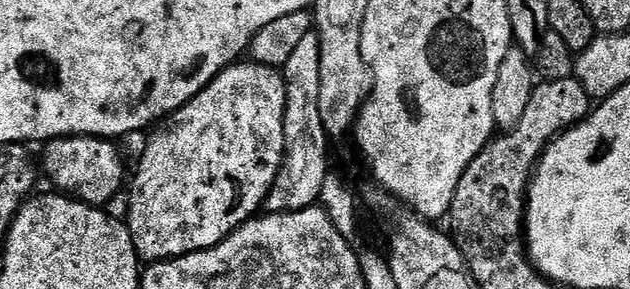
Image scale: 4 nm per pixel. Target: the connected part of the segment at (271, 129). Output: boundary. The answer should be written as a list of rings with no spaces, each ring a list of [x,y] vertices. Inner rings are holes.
[[[241,60],[222,70],[186,106],[168,115],[158,134],[150,136],[141,154],[141,167],[137,170],[137,206],[141,209],[137,214],[138,220],[152,220],[153,214],[149,209],[153,202],[149,198],[181,198],[185,206],[191,205],[193,198],[221,198],[222,235],[228,236],[250,221],[260,211],[257,209],[266,205],[269,192],[277,185],[277,178],[285,165],[287,96],[280,69]]]

